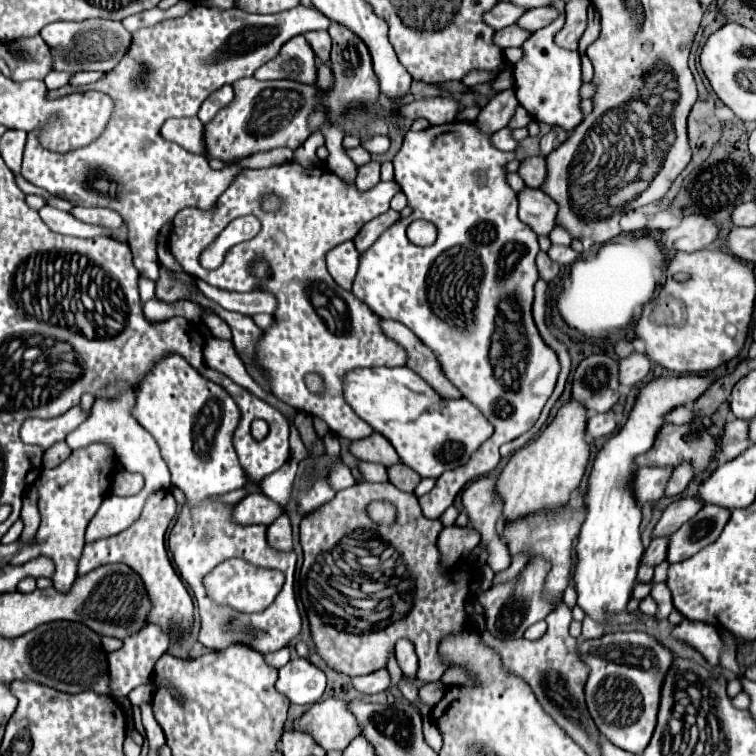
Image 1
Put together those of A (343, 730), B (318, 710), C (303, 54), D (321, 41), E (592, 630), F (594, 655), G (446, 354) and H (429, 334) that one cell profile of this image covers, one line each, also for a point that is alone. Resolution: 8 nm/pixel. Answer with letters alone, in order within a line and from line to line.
A B
C
D
E
F
G H

